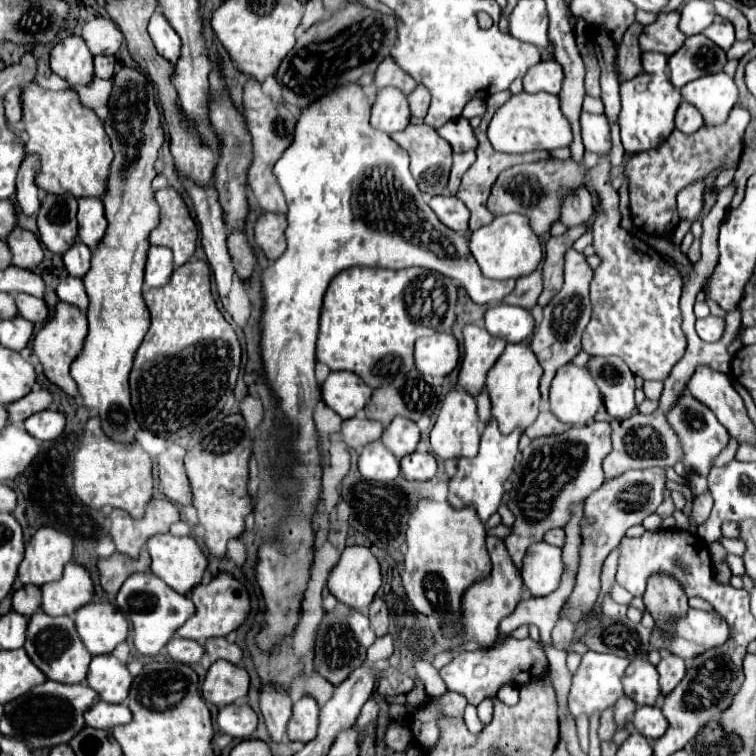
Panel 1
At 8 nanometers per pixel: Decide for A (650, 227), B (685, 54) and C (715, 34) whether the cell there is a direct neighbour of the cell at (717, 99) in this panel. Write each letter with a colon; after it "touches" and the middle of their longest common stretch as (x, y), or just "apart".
A: touches (726, 118)
B: touches (699, 77)
C: apart

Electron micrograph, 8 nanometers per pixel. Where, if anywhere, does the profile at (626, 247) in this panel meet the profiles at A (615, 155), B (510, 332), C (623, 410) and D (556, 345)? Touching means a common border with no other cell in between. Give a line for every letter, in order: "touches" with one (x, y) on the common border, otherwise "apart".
A: touches (610, 162)
B: apart
C: touches (619, 358)
D: touches (591, 310)

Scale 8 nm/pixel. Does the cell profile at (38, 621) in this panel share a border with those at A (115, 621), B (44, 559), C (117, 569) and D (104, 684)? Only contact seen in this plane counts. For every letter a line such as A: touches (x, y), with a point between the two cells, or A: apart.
A: touches (79, 636)
B: apart
C: apart
D: touches (88, 669)

